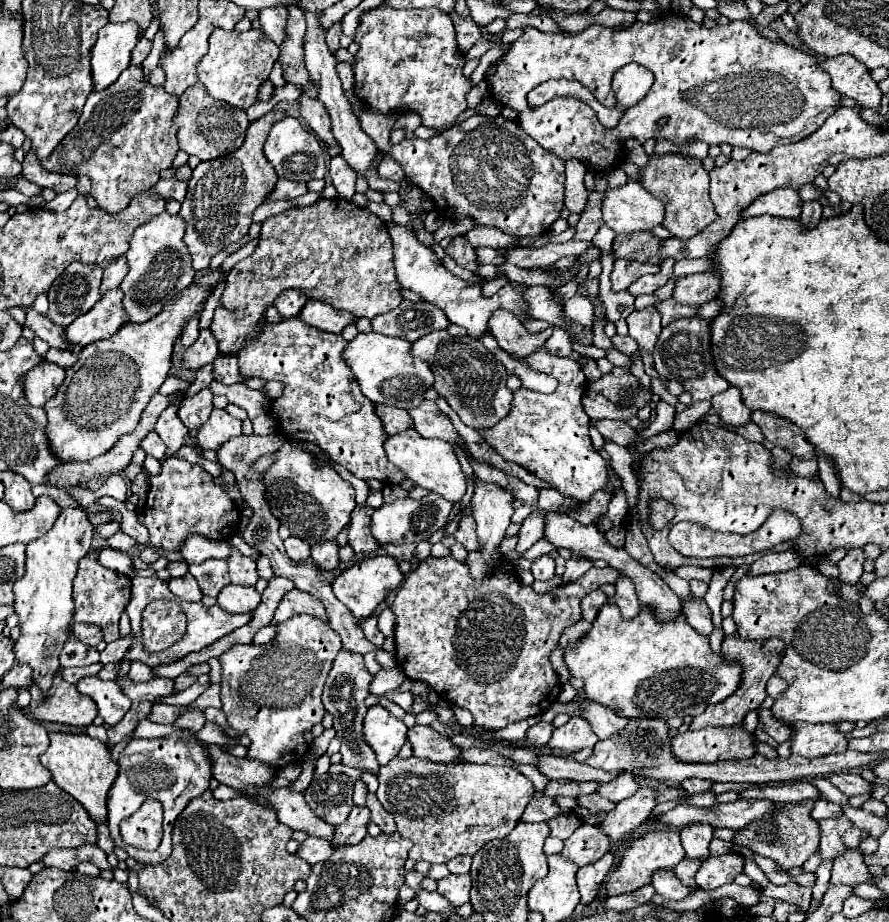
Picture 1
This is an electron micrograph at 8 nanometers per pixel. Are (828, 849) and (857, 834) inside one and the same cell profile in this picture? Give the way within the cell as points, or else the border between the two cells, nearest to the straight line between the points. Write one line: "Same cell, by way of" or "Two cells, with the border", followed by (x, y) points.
Two cells, with the border (846, 849), (842, 837), (843, 834), (849, 828), (851, 828), (851, 826), (853, 826)

